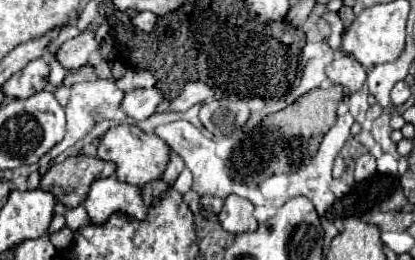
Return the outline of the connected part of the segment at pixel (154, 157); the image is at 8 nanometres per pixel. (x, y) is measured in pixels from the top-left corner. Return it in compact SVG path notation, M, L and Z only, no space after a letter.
M117 125L101 137L97 157L117 163L117 179L143 187L149 181L161 179L161 175L169 163L169 153L171 153L171 147L161 137L149 135L133 125Z

